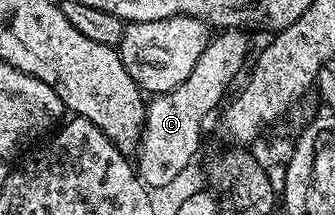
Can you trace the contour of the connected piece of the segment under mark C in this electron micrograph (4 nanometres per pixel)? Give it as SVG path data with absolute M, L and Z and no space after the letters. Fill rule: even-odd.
M223 29L215 33L204 48L196 68L192 68L192 76L188 76L184 84L172 88L166 94L149 99L146 125L142 127L142 136L136 151L136 169L142 183L151 191L157 192L161 186L172 185L197 156L198 145L202 142L202 125L205 124L206 117L223 105L222 93L225 92L226 85L238 73L243 73L251 57L250 38L246 34L249 33L245 29Z

